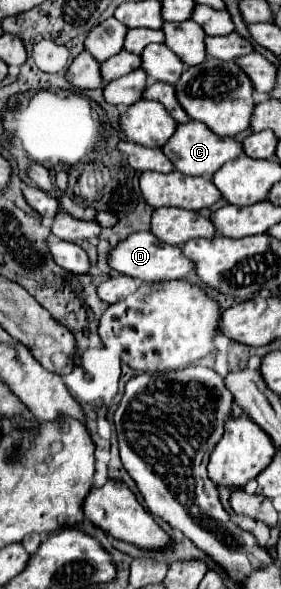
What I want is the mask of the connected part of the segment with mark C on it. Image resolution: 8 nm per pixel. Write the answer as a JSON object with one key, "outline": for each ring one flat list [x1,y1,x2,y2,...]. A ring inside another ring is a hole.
{"outline":[[189,121,189,123,179,125,175,135,167,141,167,145,163,145,163,151,171,159,171,163,175,165,177,171,181,171,185,175,205,177,205,179,211,179,223,163,243,155,243,147,239,141,235,141,233,137,231,139,215,137,215,133,211,133,211,129,207,129,207,125,201,125,201,121]]}

